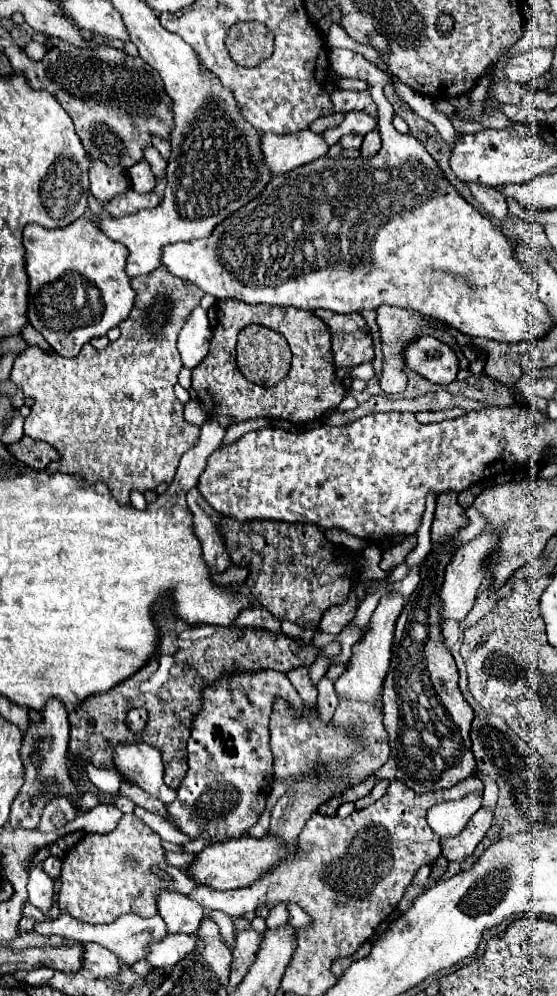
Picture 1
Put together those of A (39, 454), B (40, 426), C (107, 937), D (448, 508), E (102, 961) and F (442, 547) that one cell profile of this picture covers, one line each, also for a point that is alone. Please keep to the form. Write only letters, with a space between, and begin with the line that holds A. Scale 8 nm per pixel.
A
B
C
D F
E

